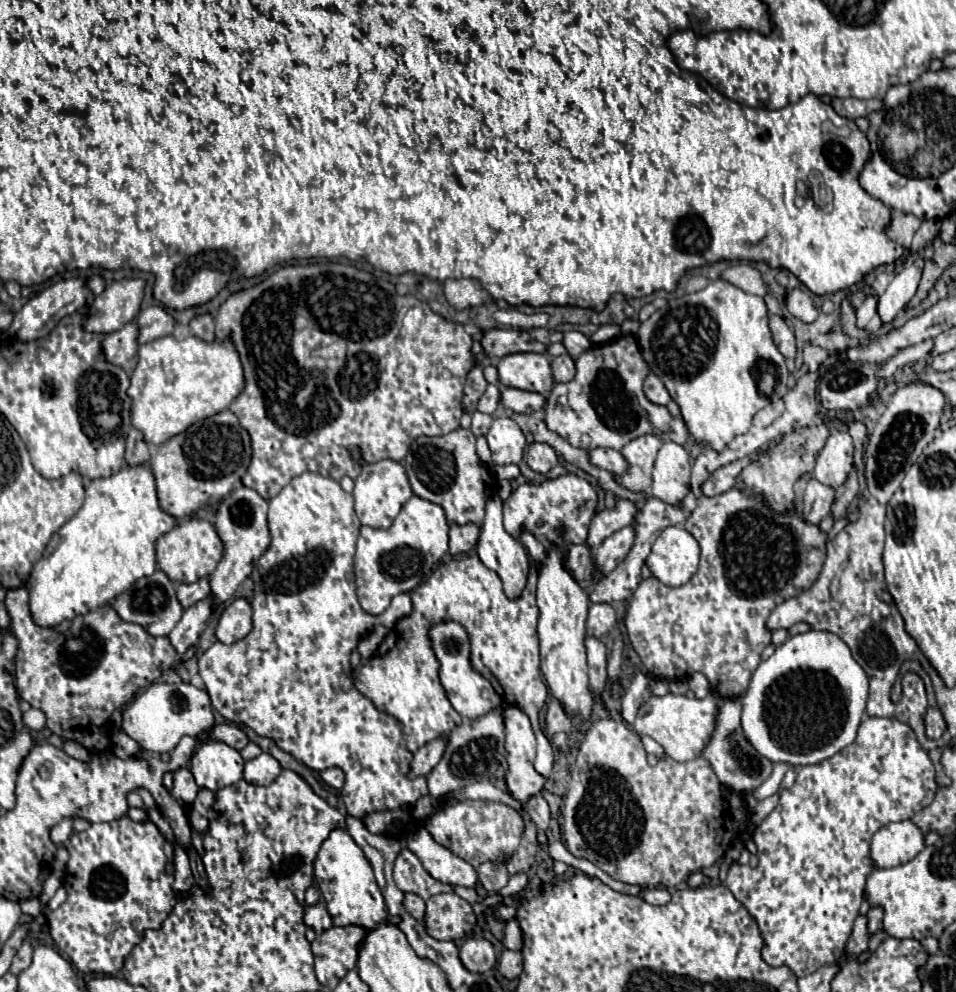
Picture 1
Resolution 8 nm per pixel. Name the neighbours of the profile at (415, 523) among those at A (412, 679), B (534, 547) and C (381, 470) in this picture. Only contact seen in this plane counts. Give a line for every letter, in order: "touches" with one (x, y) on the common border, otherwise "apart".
A: touches (428, 577)
B: apart
C: touches (392, 521)

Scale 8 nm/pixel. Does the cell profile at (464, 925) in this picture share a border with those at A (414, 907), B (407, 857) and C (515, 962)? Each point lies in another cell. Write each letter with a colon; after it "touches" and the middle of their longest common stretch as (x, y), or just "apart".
A: touches (424, 911)
B: touches (438, 893)
C: apart

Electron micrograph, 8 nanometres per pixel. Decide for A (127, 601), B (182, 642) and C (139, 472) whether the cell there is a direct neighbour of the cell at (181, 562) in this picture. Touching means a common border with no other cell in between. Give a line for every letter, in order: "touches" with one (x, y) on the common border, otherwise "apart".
A: touches (167, 575)
B: apart
C: touches (157, 540)

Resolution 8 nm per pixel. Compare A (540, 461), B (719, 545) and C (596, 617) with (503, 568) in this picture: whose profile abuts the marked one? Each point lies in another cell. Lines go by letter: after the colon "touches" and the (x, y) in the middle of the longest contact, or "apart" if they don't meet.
A: apart
B: apart
C: apart

